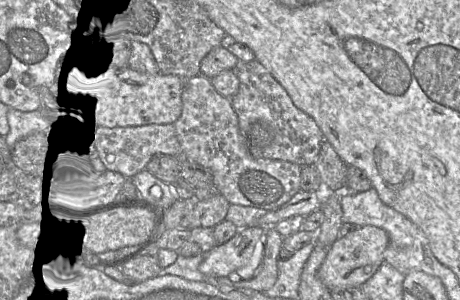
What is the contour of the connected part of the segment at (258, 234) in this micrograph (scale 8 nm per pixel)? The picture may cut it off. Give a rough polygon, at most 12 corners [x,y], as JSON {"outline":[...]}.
{"outline":[[240,229],[203,254],[208,277],[251,279],[264,258],[266,229]]}

